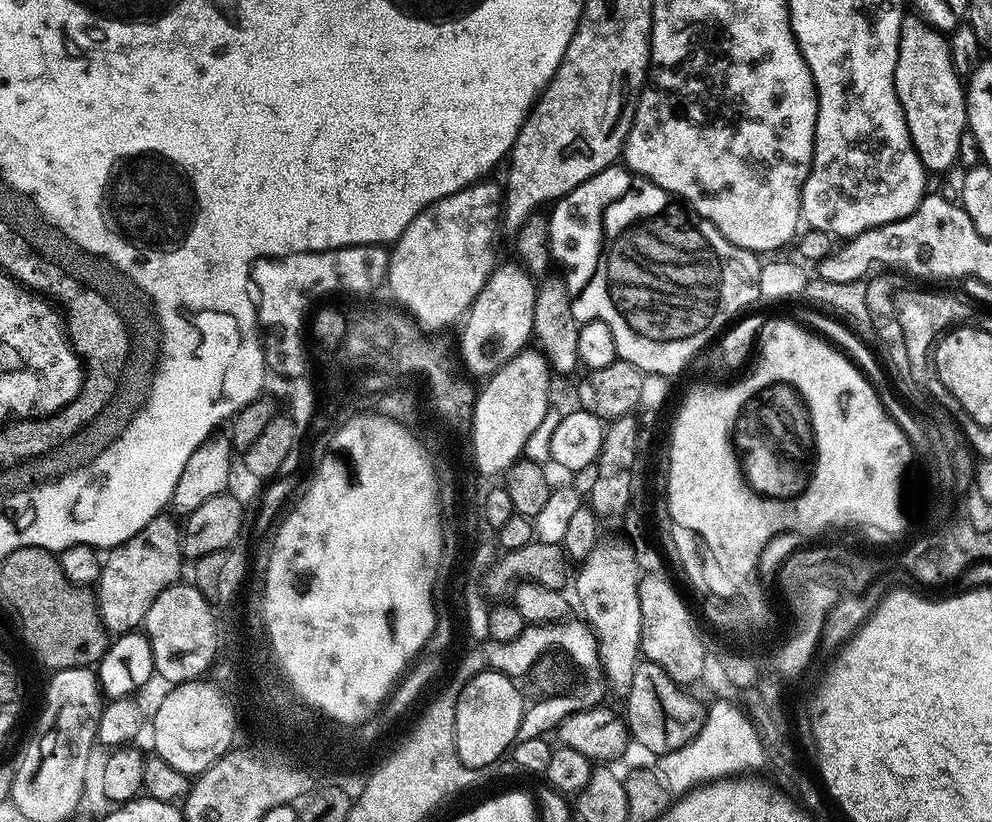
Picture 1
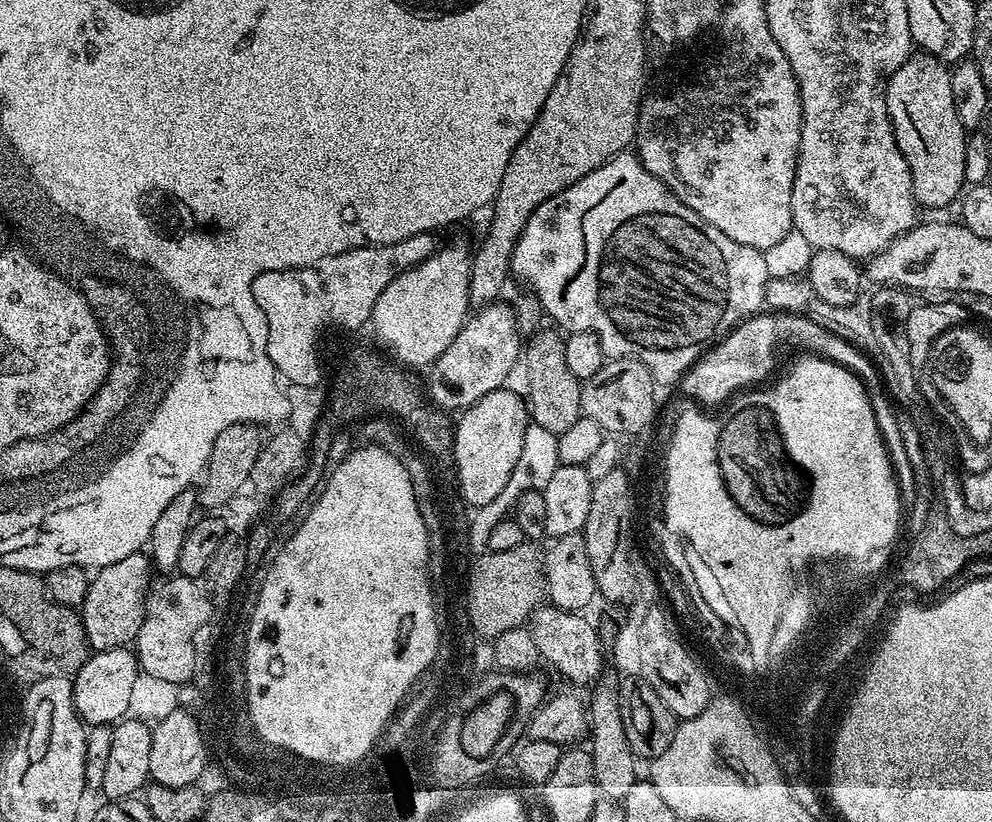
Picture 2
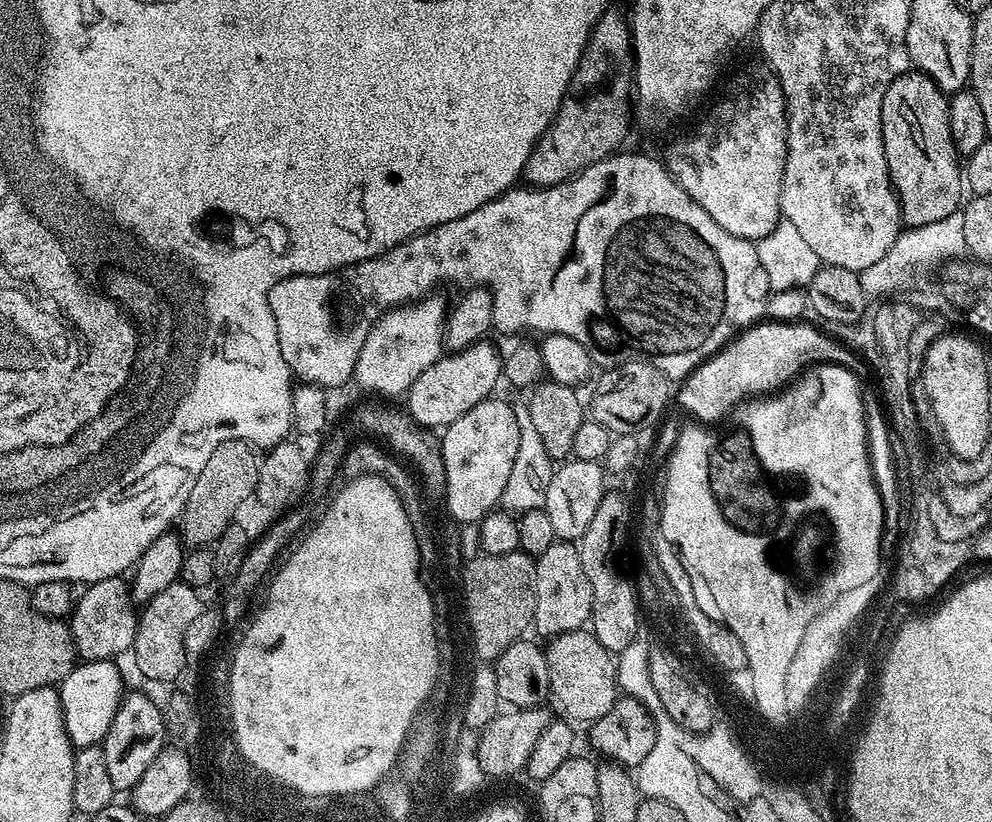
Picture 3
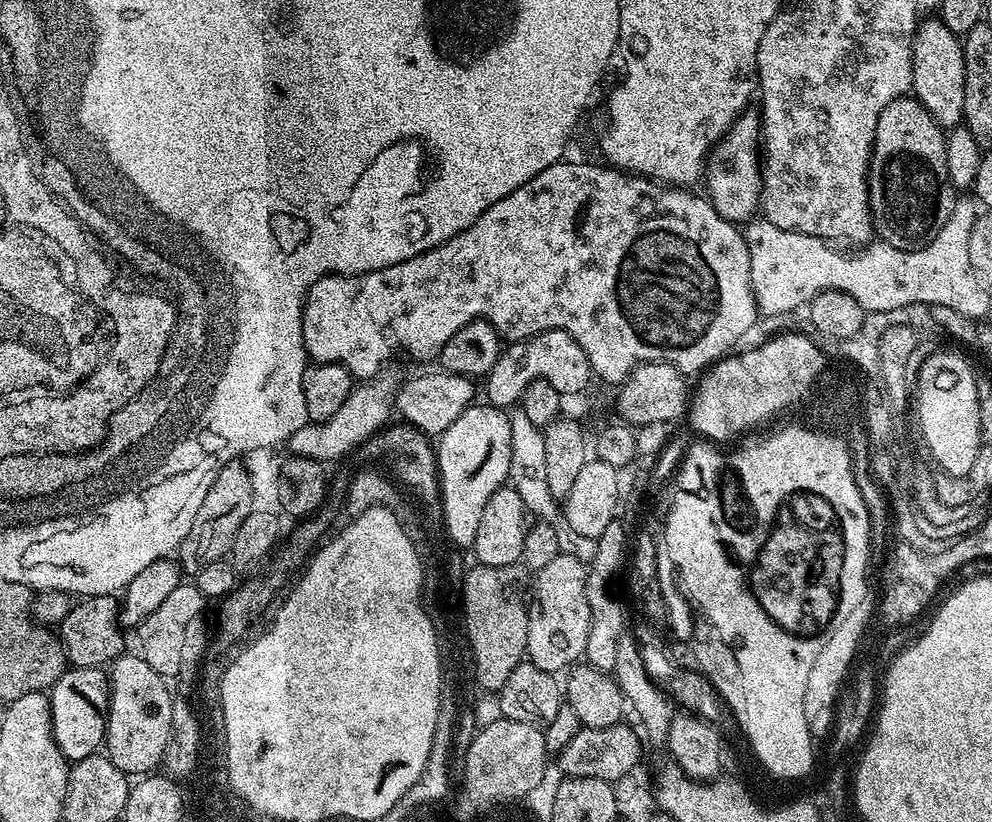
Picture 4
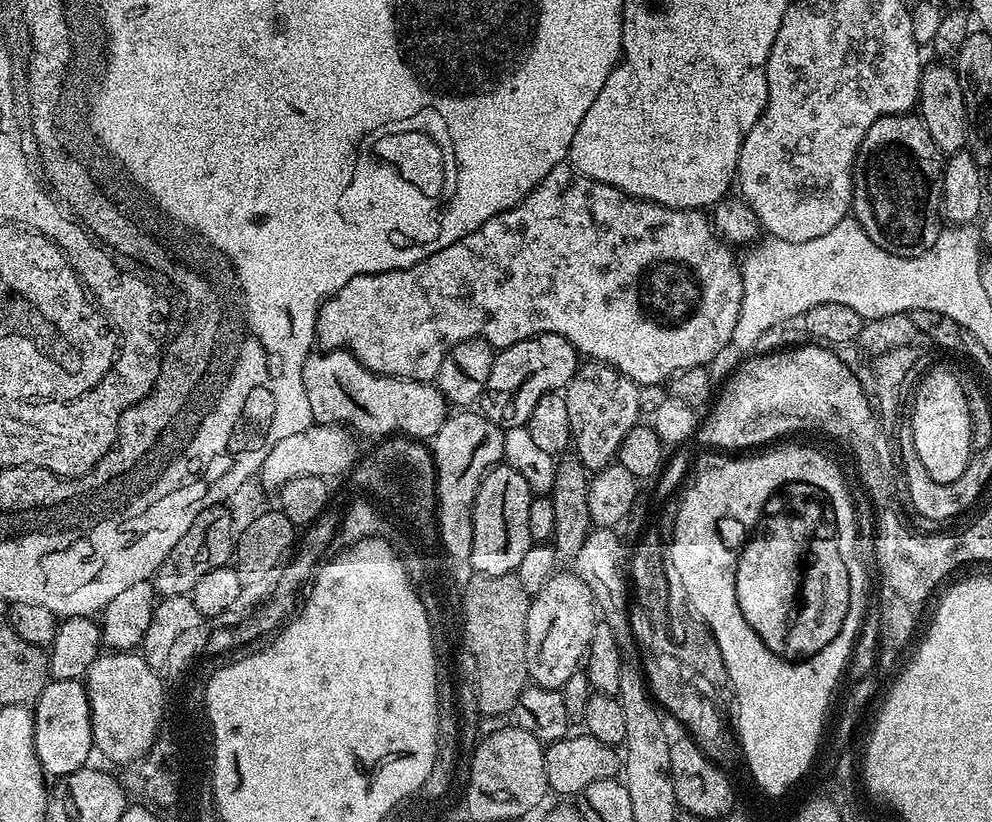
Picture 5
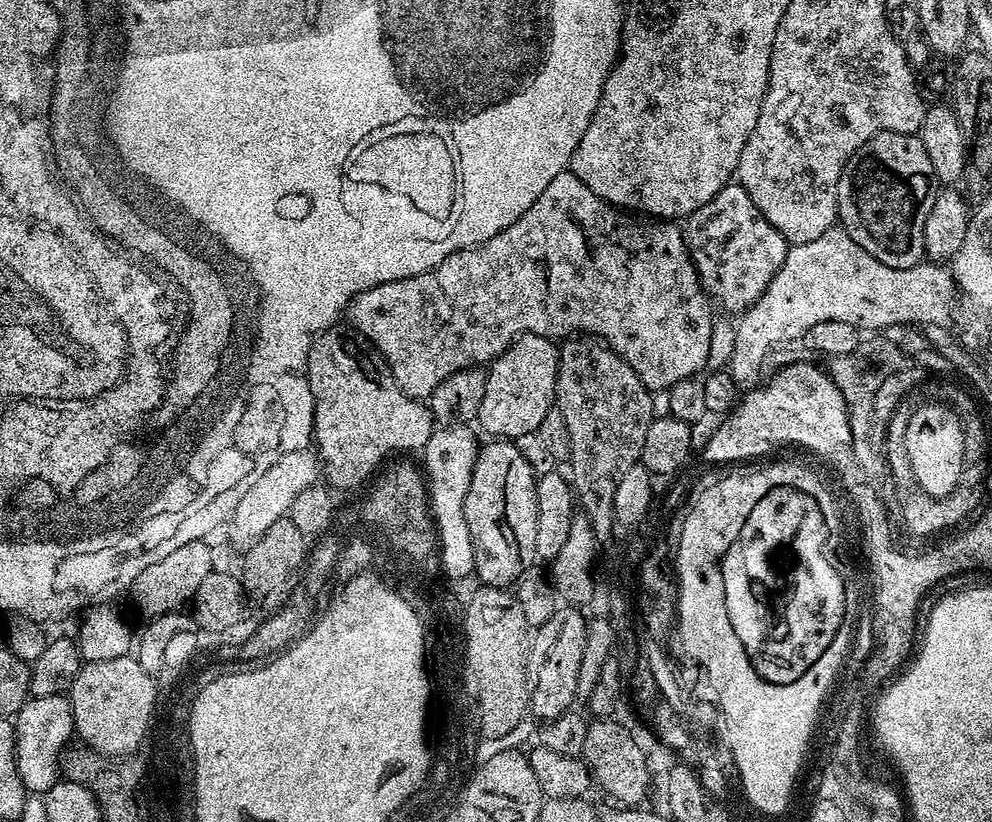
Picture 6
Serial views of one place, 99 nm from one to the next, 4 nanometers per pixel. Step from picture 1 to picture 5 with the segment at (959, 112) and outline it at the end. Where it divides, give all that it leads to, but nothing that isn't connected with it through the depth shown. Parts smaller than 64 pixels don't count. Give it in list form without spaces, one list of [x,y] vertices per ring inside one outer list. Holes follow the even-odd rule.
[[[919,115],[883,116],[870,126],[856,156],[850,209],[854,219],[866,230],[870,242],[882,246],[882,250],[892,256],[921,256],[936,247],[942,231],[945,163],[945,153],[940,151],[934,138],[930,138],[930,130],[926,130]]]

